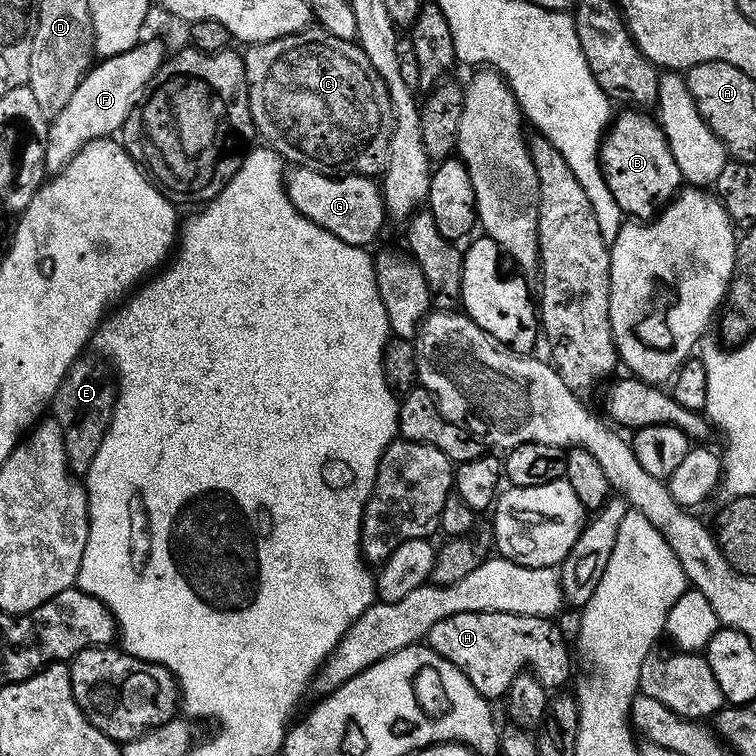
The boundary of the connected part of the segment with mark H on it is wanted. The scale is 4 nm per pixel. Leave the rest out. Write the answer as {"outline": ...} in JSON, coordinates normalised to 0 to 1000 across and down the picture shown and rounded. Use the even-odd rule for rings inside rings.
{"outline":[[[618,810],[616,812],[595,812],[595,817],[585,817],[585,823],[574,823],[563,843],[565,856],[577,862],[586,873],[595,876],[616,897],[622,897],[622,907],[632,913],[647,929],[671,922],[672,913],[688,889],[698,885],[725,913],[735,913],[739,905],[751,899],[757,889],[757,870],[751,865],[751,852],[741,837],[741,831],[722,815],[687,815],[668,810]]]}

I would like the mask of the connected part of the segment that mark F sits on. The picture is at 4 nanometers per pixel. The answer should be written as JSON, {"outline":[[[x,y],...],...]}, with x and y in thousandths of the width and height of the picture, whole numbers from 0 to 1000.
{"outline":[[[190,50],[165,70],[151,71],[123,83],[107,103],[93,135],[87,136],[62,171],[60,224],[69,230],[77,229],[86,217],[94,214],[103,198],[108,198],[111,190],[157,176],[188,130],[198,103],[204,103],[218,78],[216,56]]]}

